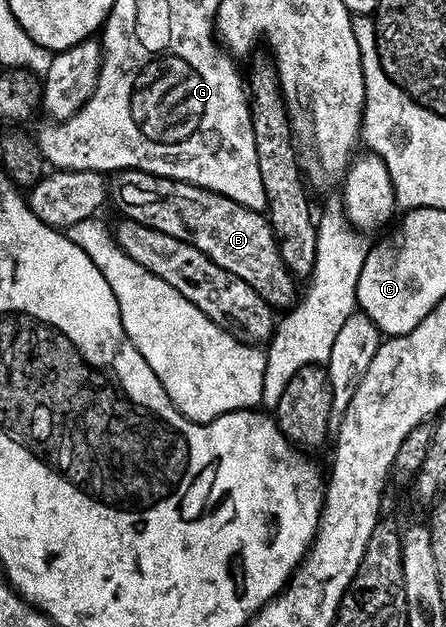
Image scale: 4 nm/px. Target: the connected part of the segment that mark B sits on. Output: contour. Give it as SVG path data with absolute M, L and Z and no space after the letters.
M127 168L118 172L111 180L111 200L117 203L120 215L127 220L134 220L151 230L163 230L163 234L171 234L207 254L211 262L223 266L231 274L243 278L258 294L266 300L274 310L289 310L298 299L298 281L289 273L283 258L279 254L277 239L268 219L260 212L252 212L247 206L235 202L218 192L188 184L182 180L172 180L169 176L156 176L150 172L138 172L135 168Z

